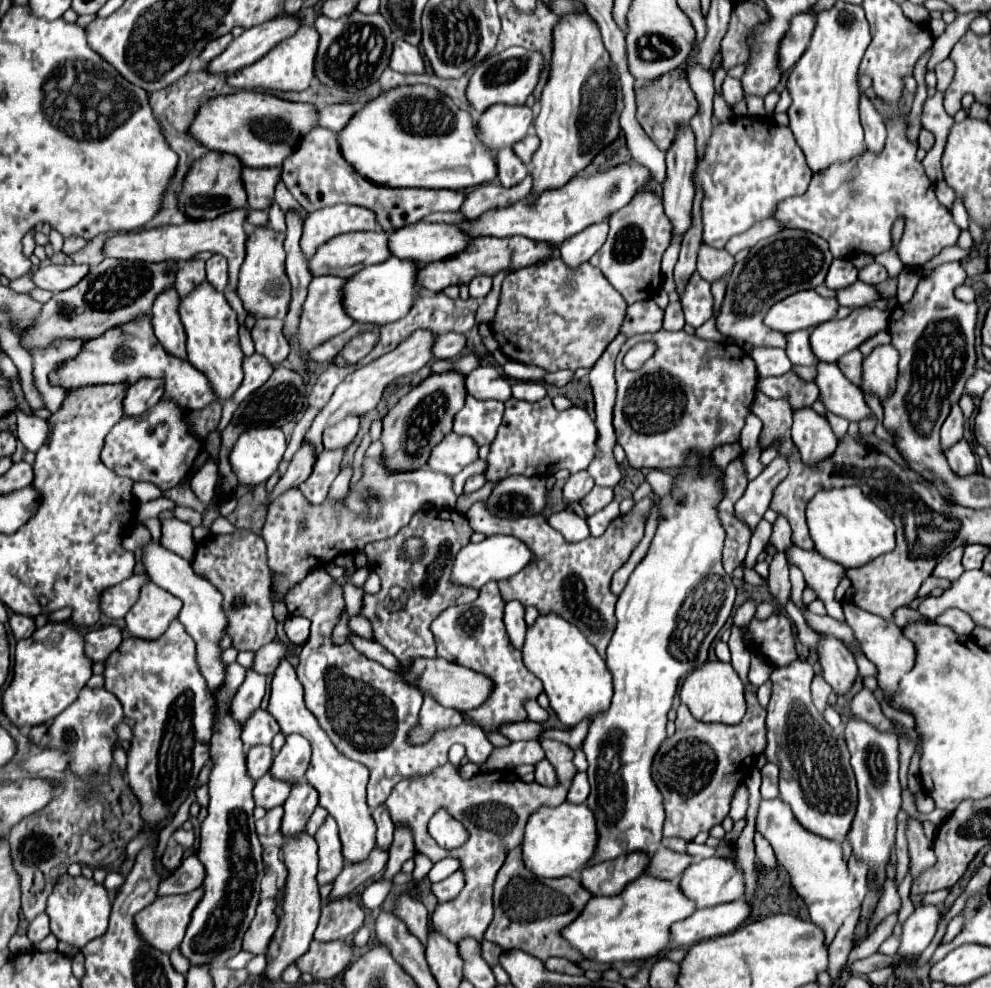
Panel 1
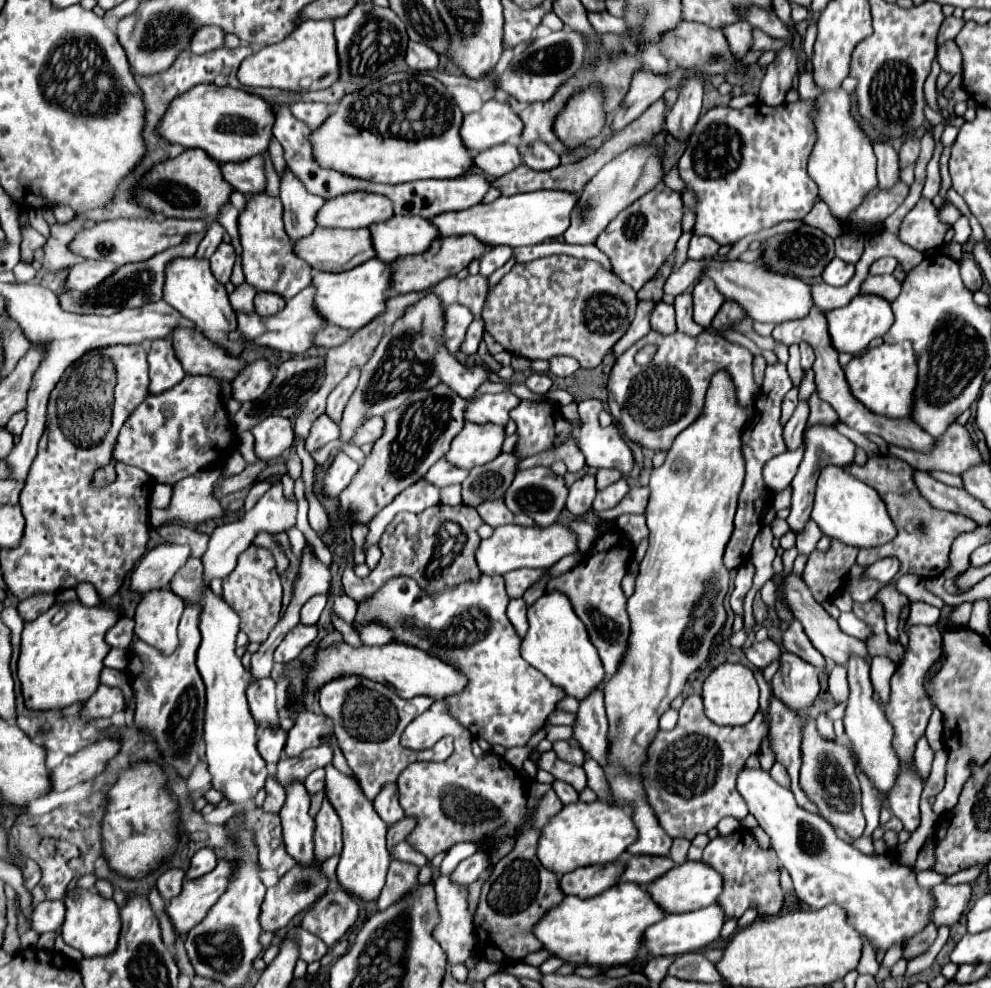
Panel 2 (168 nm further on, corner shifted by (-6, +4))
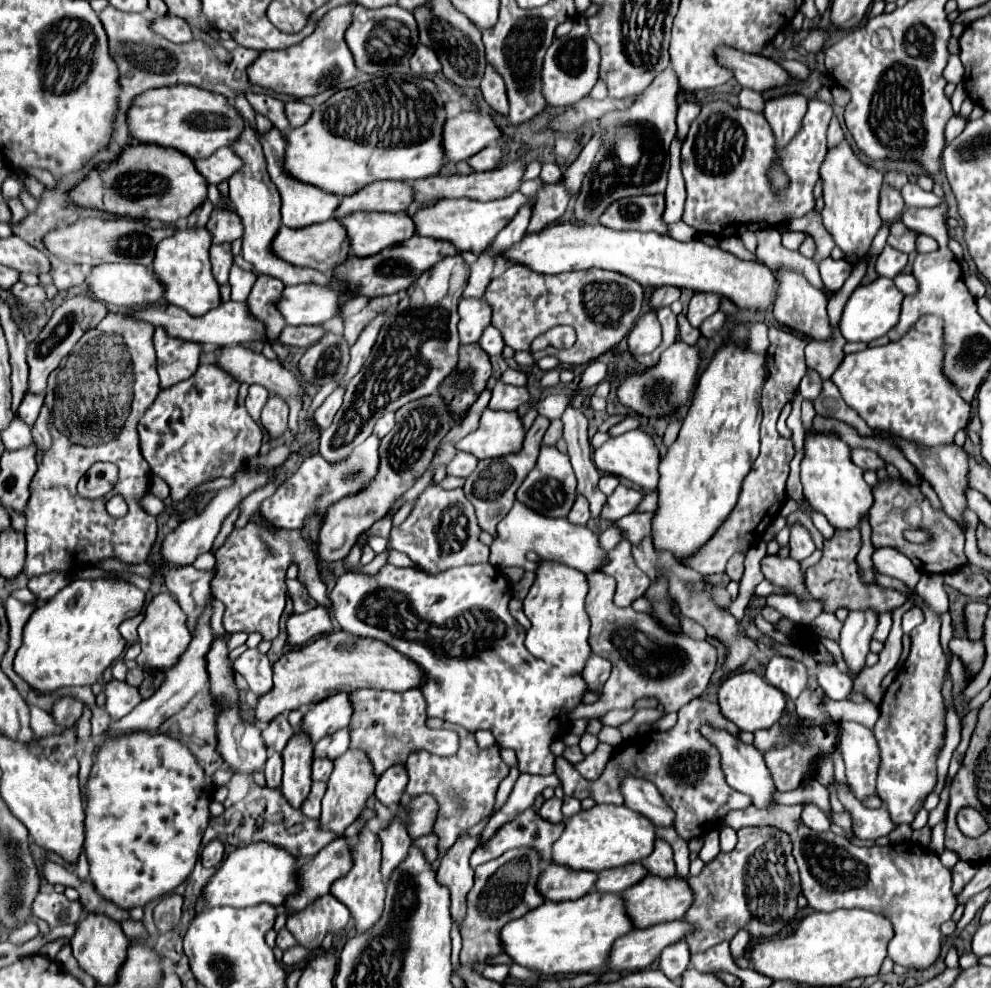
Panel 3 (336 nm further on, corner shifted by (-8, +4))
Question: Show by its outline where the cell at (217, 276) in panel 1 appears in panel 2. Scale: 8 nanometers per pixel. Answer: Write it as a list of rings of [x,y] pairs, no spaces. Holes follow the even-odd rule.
[[[222,242],[222,244],[218,246],[218,250],[212,254],[212,258],[210,258],[212,274],[216,276],[216,280],[218,280],[220,284],[226,284],[226,282],[230,280],[234,260],[236,260],[234,246],[232,246],[232,244],[226,244],[226,242]]]

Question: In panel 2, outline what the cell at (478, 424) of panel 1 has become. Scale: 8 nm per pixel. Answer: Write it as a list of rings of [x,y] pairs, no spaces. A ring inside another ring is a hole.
[[[512,392],[484,394],[480,400],[466,408],[466,420],[476,424],[494,422],[506,426],[510,420],[510,410],[516,408],[516,404],[520,404],[520,398],[516,398]]]

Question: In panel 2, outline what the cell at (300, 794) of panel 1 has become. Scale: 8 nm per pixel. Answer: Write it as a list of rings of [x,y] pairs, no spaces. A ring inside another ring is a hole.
[[[318,768],[318,770],[308,774],[308,778],[304,780],[304,786],[310,794],[316,794],[318,790],[324,790],[324,774],[326,774],[324,768]]]

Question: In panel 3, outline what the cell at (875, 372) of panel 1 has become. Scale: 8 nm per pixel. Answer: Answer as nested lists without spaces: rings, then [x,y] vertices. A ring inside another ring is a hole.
[[[922,316],[922,320],[918,320],[918,324],[914,324],[914,328],[898,342],[888,342],[886,346],[866,348],[844,356],[832,376],[832,382],[838,386],[844,402],[856,410],[870,428],[888,430],[916,444],[950,444],[958,428],[964,428],[970,418],[970,406],[962,402],[956,388],[952,388],[952,384],[942,376],[942,322],[934,316]]]

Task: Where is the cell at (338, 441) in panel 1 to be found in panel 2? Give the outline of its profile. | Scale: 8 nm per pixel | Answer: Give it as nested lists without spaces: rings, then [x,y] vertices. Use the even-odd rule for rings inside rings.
[[[360,368],[350,370],[348,378],[344,378],[344,380],[332,390],[332,394],[328,396],[326,412],[328,412],[328,416],[330,416],[334,422],[340,420],[340,414],[342,414],[346,402],[350,400],[352,392],[354,392],[354,388],[356,388],[356,384],[358,384],[358,376],[360,376]]]

